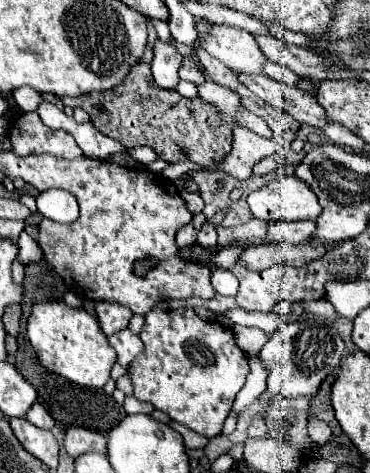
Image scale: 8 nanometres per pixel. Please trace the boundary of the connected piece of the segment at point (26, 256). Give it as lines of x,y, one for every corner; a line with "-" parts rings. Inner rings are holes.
21,232
21,236
19,236
19,260
21,260
21,264
29,264
29,262
35,262
39,258
41,258
41,248
37,246
37,242
27,232

